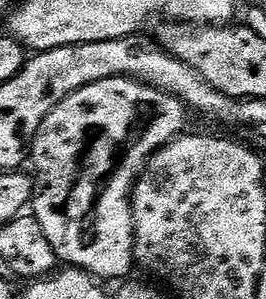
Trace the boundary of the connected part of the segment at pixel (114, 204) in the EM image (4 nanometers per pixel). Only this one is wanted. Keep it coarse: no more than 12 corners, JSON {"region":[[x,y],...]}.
{"region":[[90,82],[29,147],[33,217],[96,280],[136,265],[129,191],[182,99]]}

